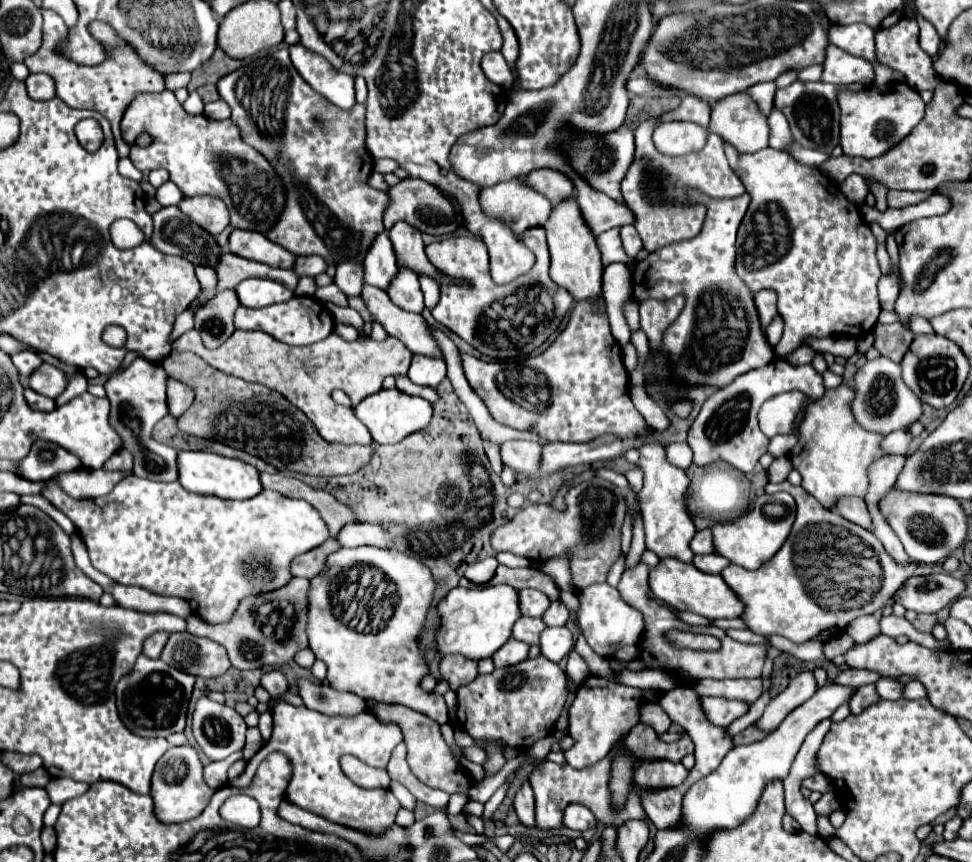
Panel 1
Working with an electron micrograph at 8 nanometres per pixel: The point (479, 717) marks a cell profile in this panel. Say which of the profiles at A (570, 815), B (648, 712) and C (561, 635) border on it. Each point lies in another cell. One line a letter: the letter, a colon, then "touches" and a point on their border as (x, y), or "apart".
A: apart
B: apart
C: touches (548, 658)

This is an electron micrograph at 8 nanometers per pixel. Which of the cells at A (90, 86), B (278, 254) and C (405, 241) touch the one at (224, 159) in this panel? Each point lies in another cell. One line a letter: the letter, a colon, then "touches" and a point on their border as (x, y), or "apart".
A: touches (124, 114)
B: touches (251, 230)
C: apart

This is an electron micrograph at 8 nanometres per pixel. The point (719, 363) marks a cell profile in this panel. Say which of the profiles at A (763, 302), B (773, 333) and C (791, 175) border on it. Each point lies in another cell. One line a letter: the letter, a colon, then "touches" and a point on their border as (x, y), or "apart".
A: touches (757, 315)
B: touches (767, 340)
C: touches (735, 247)

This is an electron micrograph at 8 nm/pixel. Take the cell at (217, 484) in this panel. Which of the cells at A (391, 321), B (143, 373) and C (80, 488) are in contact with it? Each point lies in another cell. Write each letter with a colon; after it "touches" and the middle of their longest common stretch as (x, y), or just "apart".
A: apart
B: touches (176, 465)
C: apart

